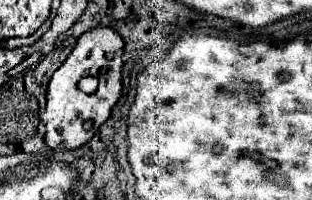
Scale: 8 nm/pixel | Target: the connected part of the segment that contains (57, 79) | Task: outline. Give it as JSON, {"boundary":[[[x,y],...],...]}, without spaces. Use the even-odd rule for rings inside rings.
{"boundary":[[[96,27],[86,31],[68,59],[62,63],[60,69],[50,79],[48,85],[48,103],[46,103],[46,145],[52,149],[76,149],[84,143],[88,143],[96,129],[110,117],[112,107],[120,99],[122,93],[122,61],[124,55],[124,41],[112,27]],[[104,67],[110,67],[110,71],[102,71]],[[84,75],[96,75],[100,77],[100,85],[92,95],[84,95],[78,91],[78,81]]]}

